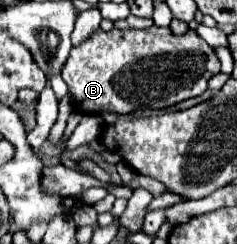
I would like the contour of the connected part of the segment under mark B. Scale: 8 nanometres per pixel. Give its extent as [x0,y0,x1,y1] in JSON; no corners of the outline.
[62,25,220,115]

